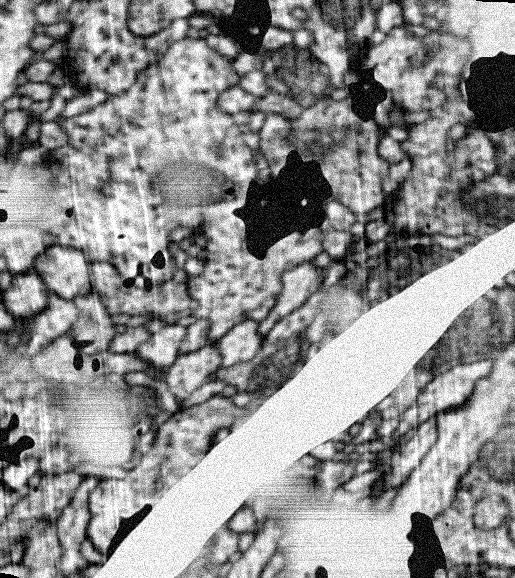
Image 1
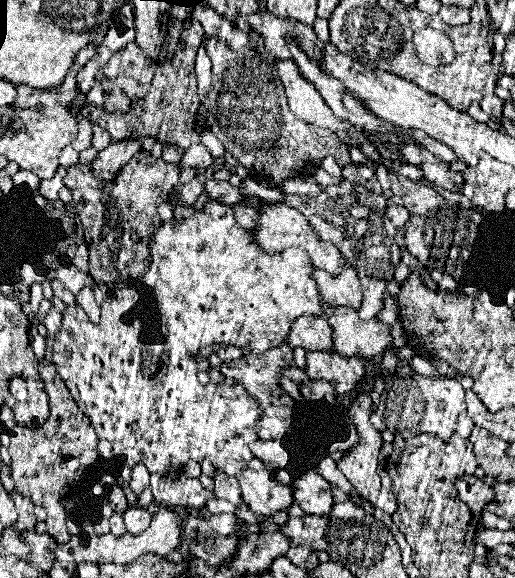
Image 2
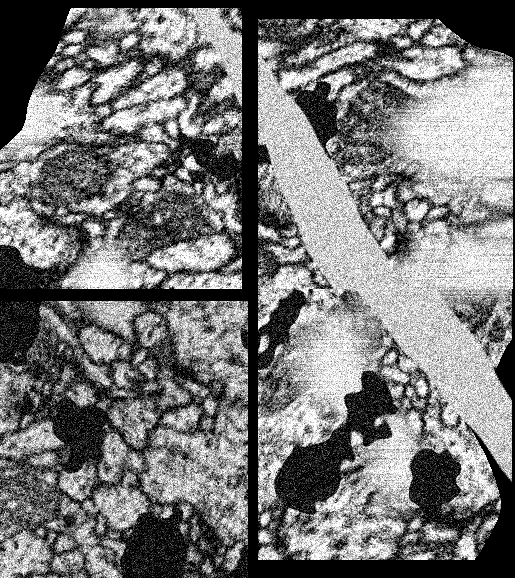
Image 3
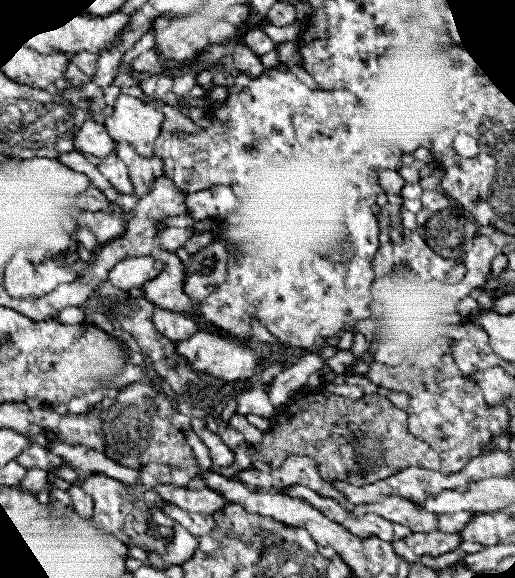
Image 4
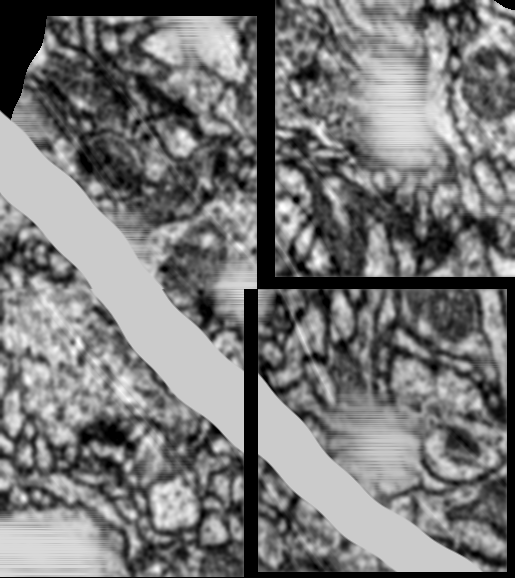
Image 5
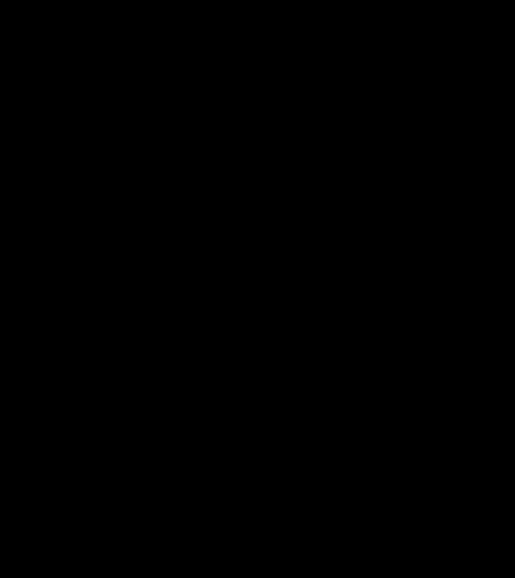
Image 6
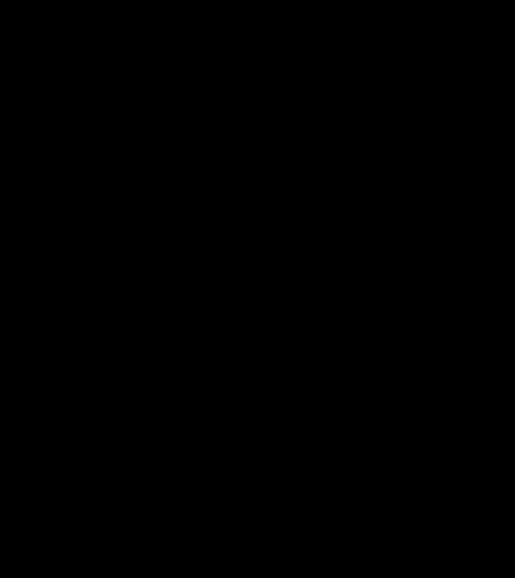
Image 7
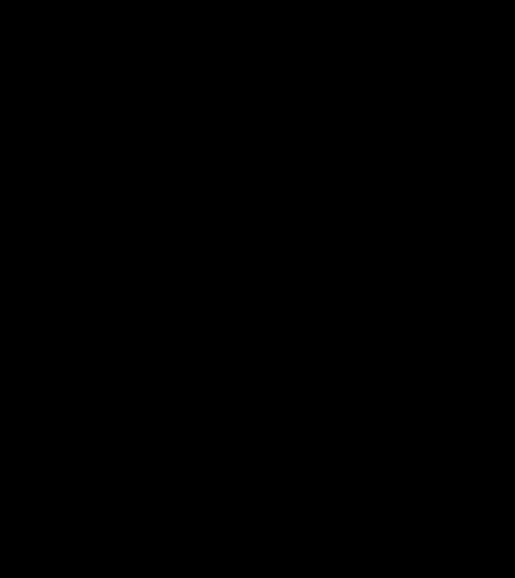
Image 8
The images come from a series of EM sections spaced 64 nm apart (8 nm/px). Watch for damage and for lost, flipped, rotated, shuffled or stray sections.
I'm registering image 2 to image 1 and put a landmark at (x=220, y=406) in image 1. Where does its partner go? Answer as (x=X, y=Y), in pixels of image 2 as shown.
(x=401, y=286)

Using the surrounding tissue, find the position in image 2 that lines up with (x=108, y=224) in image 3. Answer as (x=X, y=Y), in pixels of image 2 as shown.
(x=401, y=265)

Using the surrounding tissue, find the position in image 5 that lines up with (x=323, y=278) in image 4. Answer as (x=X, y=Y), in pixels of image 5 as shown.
(x=232, y=236)

